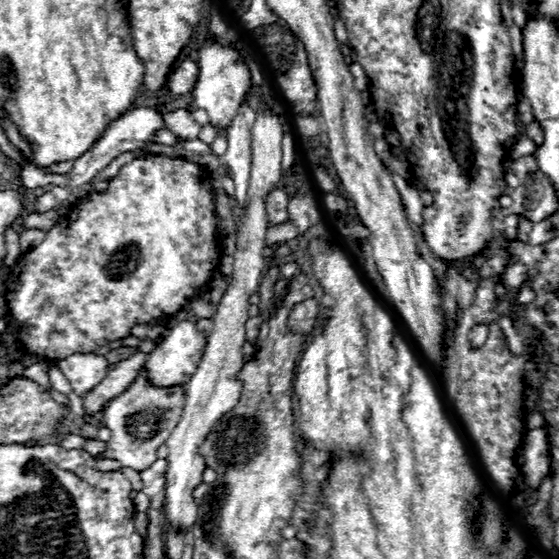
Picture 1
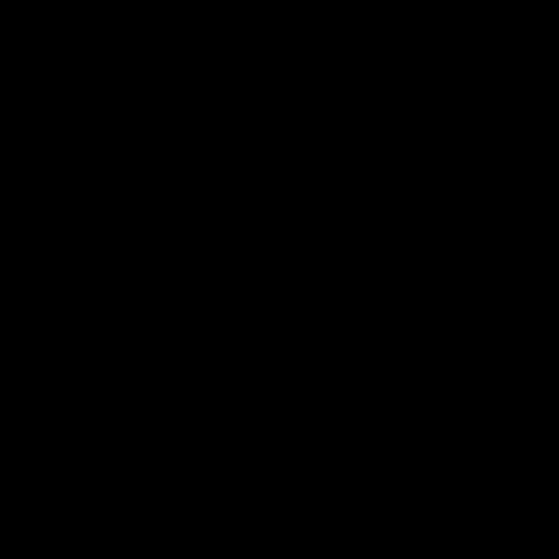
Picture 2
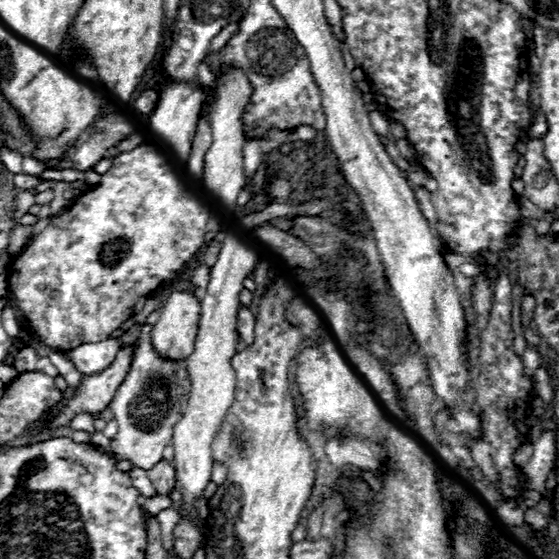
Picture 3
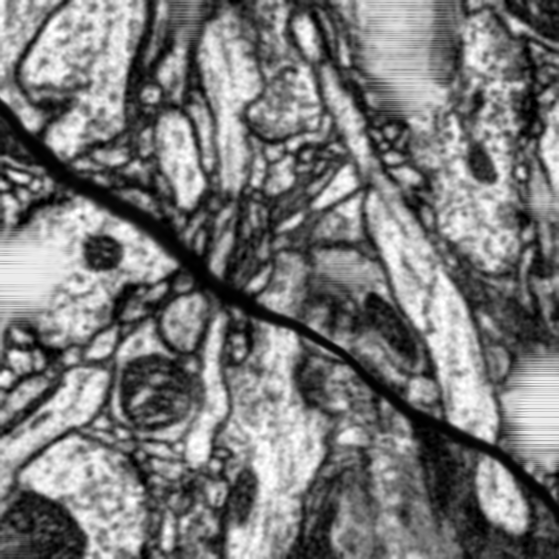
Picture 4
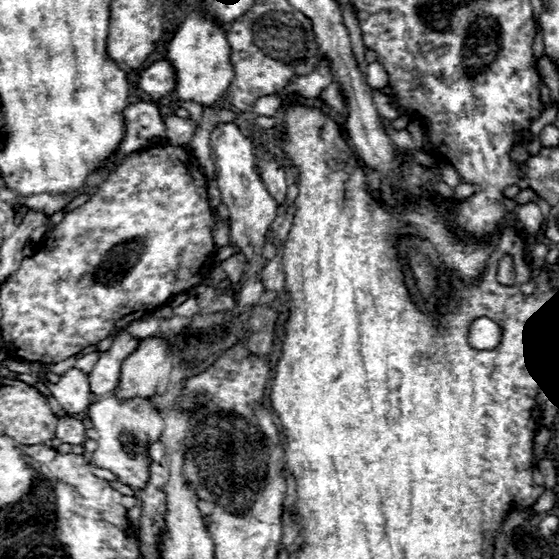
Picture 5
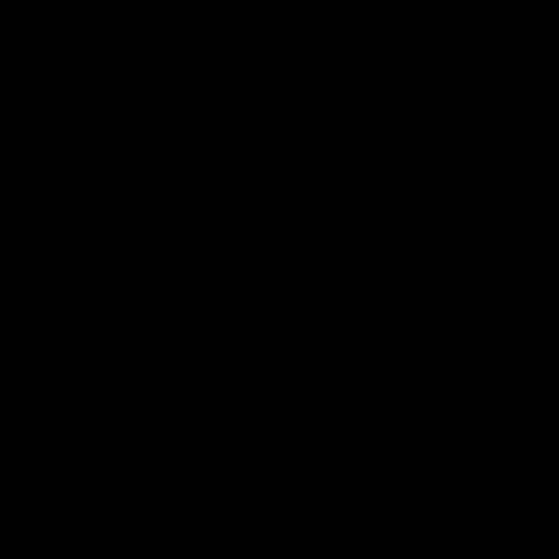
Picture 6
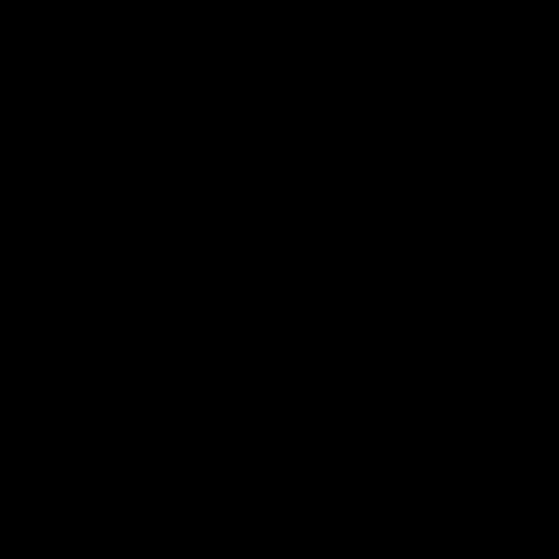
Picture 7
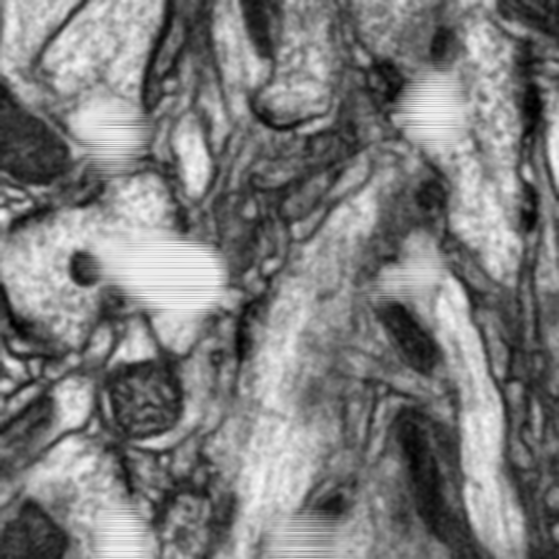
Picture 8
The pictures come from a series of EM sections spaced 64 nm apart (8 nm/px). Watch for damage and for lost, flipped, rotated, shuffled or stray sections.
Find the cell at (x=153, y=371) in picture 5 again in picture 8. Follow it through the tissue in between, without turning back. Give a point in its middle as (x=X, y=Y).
(x=177, y=330)

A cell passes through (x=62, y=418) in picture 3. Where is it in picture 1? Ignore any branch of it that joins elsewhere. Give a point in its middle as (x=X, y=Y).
(x=120, y=376)

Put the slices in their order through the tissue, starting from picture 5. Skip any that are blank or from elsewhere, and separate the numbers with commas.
5, 1, 3, 4, 8

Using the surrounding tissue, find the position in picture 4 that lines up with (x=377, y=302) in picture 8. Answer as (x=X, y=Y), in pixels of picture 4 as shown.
(x=363, y=305)

